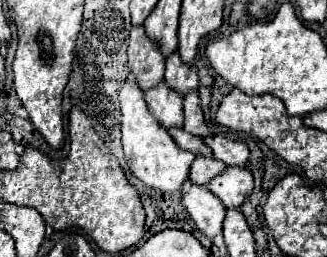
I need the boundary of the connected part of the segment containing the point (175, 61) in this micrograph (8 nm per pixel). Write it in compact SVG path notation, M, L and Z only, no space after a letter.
M179 51L167 57L167 71L165 71L165 81L169 87L179 91L181 95L195 91L199 87L199 75L195 65L187 65L181 61Z

